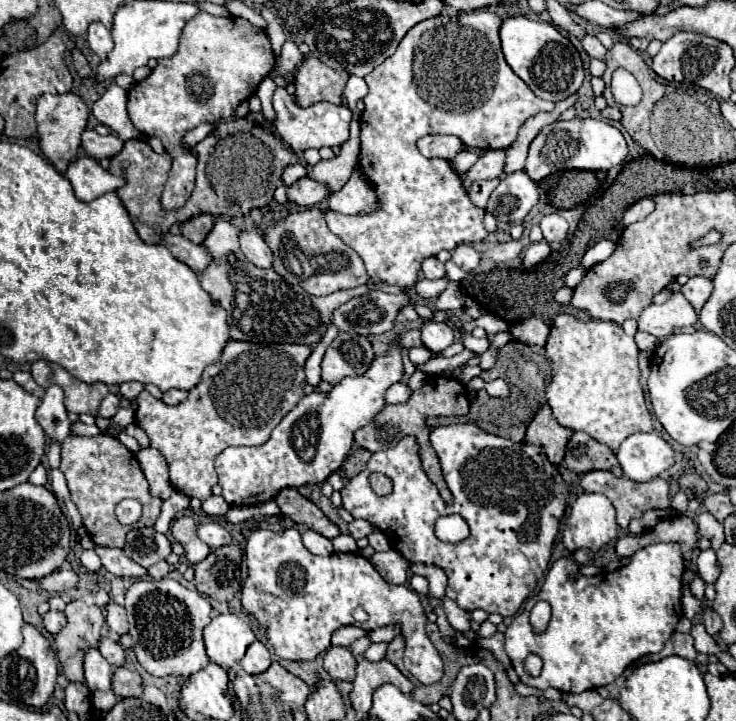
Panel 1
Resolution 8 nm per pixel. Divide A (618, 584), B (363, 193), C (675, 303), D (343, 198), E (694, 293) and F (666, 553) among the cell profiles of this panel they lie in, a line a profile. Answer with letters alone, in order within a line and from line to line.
A F
B D
C
E

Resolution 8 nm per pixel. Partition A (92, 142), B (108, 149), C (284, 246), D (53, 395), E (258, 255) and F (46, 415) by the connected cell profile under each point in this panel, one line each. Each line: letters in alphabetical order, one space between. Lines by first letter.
A B
C
D F
E

